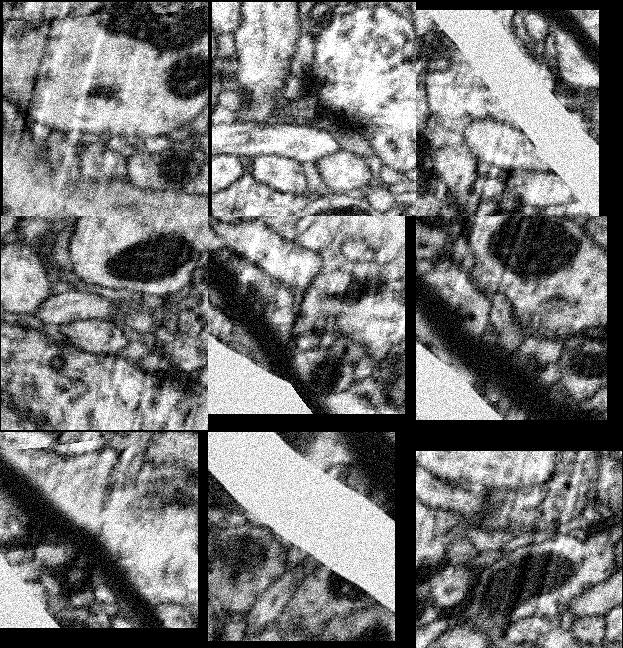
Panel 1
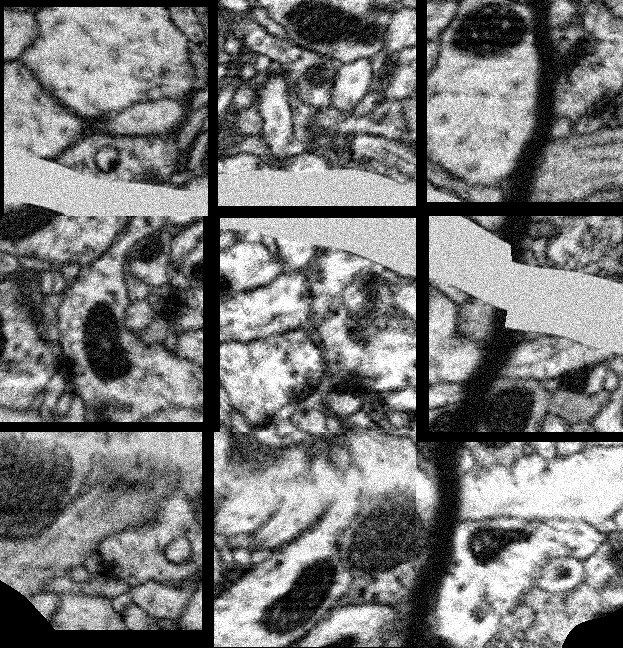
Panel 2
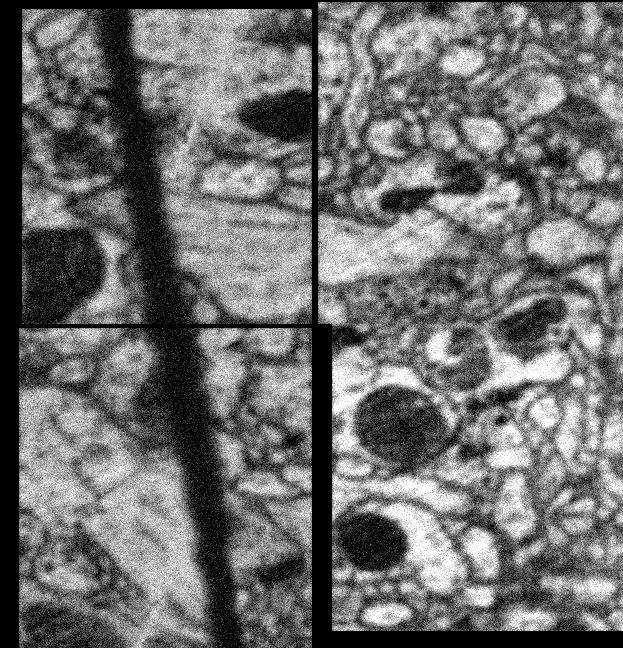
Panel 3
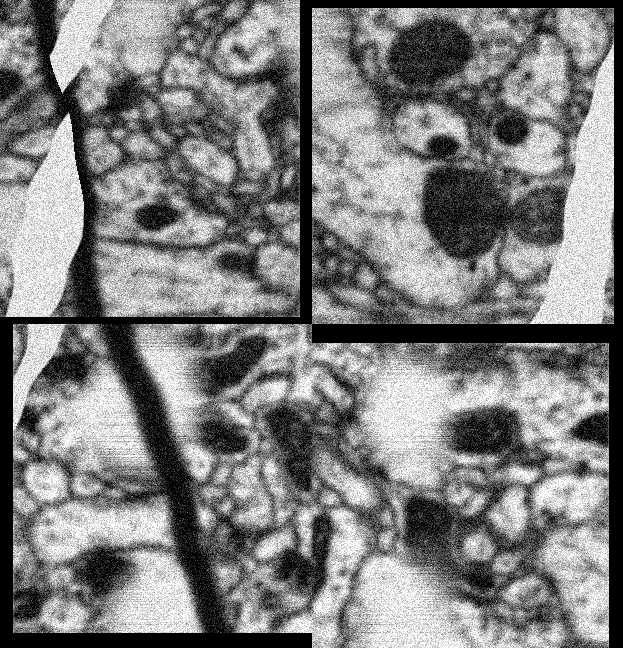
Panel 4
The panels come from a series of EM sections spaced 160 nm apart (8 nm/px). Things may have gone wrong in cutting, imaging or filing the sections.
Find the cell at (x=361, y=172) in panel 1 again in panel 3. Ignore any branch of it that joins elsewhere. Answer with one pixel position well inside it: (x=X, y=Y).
(x=486, y=134)

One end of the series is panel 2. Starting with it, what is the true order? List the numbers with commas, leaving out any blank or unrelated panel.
2, 1, 4, 3

